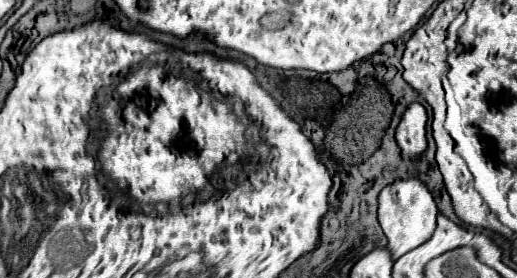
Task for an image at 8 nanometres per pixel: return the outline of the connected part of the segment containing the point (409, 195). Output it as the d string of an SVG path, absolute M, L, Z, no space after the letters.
M396 180L394 184L386 186L378 196L378 220L388 238L388 250L392 254L392 260L398 260L406 252L430 240L436 230L436 216L436 202L420 180Z

